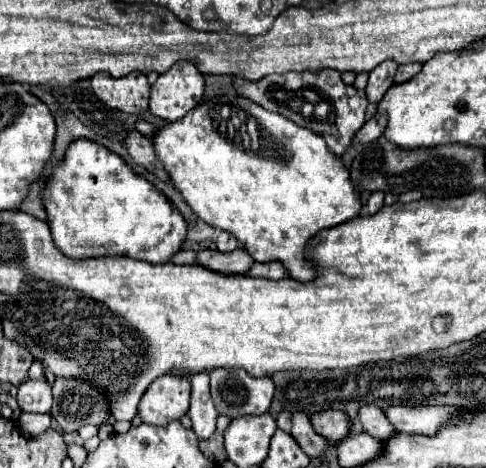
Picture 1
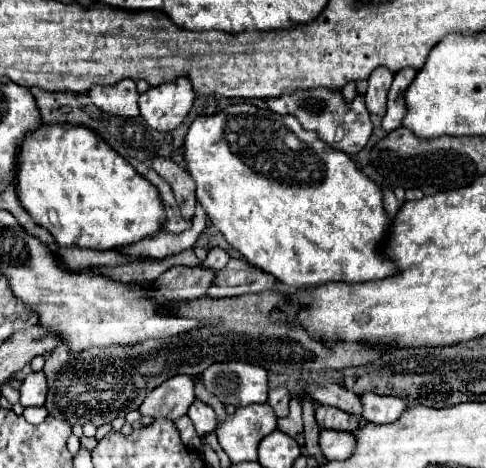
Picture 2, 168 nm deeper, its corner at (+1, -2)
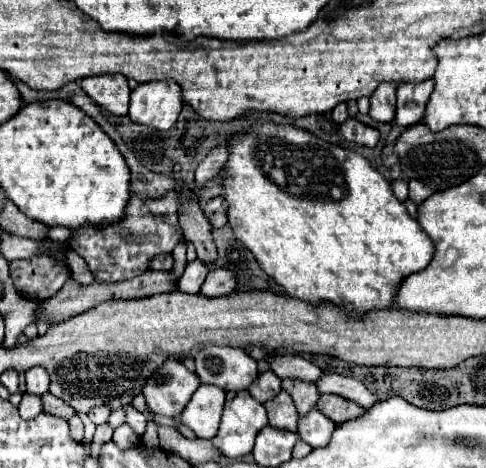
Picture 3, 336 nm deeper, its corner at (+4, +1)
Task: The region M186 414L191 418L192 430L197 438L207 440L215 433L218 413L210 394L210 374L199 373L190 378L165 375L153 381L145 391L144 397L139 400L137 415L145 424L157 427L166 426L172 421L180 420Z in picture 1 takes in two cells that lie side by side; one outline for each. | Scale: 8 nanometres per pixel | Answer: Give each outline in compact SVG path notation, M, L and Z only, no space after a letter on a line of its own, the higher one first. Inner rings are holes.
M199 373L190 377L190 406L186 413L193 423L197 438L207 440L215 433L218 413L210 394L210 374Z
M171 374L160 377L139 400L137 415L145 424L157 427L169 425L188 412L190 393L190 378Z

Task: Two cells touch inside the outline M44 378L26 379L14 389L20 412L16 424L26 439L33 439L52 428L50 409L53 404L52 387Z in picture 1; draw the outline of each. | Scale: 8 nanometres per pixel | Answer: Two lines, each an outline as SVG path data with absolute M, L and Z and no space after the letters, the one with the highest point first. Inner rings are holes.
M44 378L26 379L14 389L20 412L50 414L53 404L52 387Z
M19 412L16 424L26 439L33 439L53 427L50 414L42 413Z

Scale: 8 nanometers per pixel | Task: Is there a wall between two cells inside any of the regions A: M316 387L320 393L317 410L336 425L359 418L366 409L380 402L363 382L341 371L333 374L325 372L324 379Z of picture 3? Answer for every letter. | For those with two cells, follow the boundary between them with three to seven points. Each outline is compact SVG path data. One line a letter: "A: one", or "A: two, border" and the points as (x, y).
A: two, border (320, 395), (323, 393), (335, 393), (365, 409)

